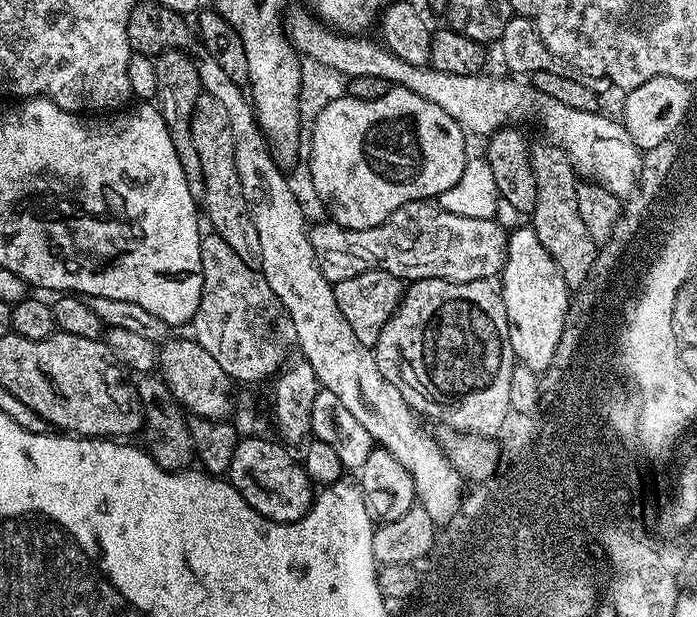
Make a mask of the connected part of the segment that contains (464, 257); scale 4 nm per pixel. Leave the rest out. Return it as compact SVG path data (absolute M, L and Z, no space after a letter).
M411 200L403 204L385 224L379 224L366 230L350 230L341 224L327 222L328 224L311 225L308 240L316 255L316 265L322 270L329 284L337 284L346 278L361 276L377 269L399 276L405 282L438 278L439 280L457 280L470 282L471 280L488 280L500 275L504 267L504 249L506 247L505 229L496 225L495 219L483 220L482 218L462 218L458 214L450 214L439 203L428 200Z

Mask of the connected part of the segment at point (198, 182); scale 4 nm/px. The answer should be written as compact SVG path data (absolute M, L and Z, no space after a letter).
M172 48L169 52L162 52L155 57L156 73L158 74L155 103L168 127L170 142L174 144L174 154L178 156L178 162L182 164L182 174L186 174L190 194L195 198L200 198L204 195L204 175L202 174L202 162L198 158L198 150L194 150L192 115L202 89L197 61L195 59L192 61L187 56L188 54L187 51Z

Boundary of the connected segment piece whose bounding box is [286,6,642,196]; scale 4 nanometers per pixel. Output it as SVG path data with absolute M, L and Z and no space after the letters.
M289 7L286 12L286 32L289 40L295 45L297 51L307 58L312 58L326 66L336 68L347 78L356 76L380 76L386 79L391 85L406 88L413 95L426 98L427 101L434 102L436 106L458 121L460 128L467 133L483 134L489 136L501 127L515 123L514 120L526 120L534 117L540 120L540 124L546 134L545 139L562 149L571 161L573 169L581 176L594 176L602 185L606 186L614 196L621 196L628 187L636 184L642 168L642 154L631 139L625 135L614 134L613 126L609 124L604 116L597 116L594 110L580 110L566 106L563 101L548 97L540 93L527 82L521 79L505 76L490 76L486 73L465 73L462 75L452 75L438 71L431 66L423 67L412 65L403 59L395 56L393 52L386 49L383 45L378 45L364 40L365 37L352 34L341 33L332 29L329 25L322 23L307 7Z

